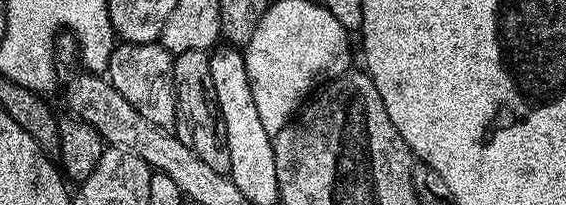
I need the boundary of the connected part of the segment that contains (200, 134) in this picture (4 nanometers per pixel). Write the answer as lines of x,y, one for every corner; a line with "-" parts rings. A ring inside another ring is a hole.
207,50
184,51
174,57
174,94
176,115
172,129
180,143
191,149
203,163
208,163
212,171
229,174
228,139
216,99
216,83
212,83
212,63

